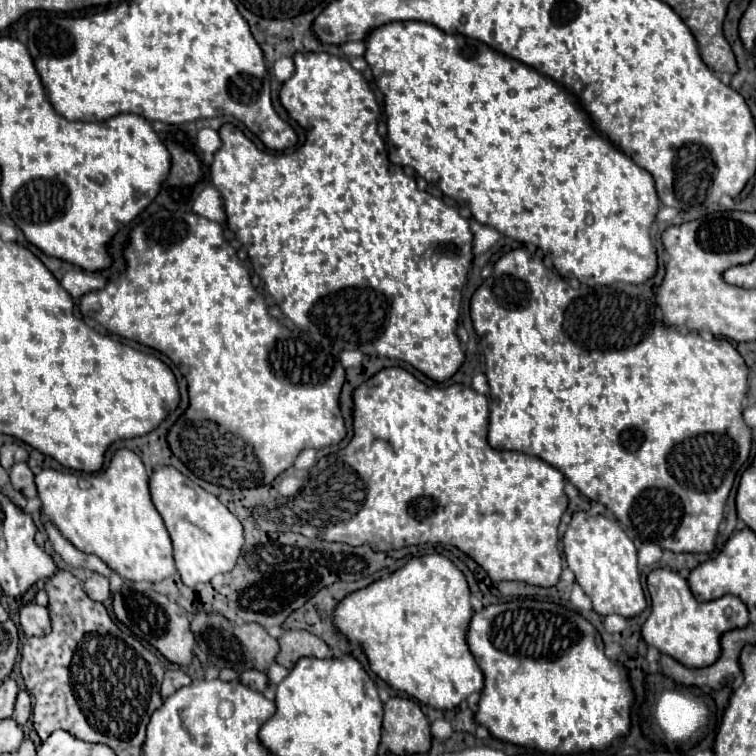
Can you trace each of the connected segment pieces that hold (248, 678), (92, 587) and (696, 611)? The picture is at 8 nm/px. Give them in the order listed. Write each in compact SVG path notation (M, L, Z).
M257 669L243 671L243 673L239 675L239 681L241 681L243 685L247 685L247 687L259 691L259 693L265 691L265 687L267 687L267 675L261 673L261 671L257 671Z
M93 573L93 575L83 583L83 589L85 589L85 593L87 593L93 601L99 601L99 603L105 603L105 601L111 597L109 579L103 577L103 575L97 575L97 573Z
M655 569L647 575L647 589L651 595L651 615L641 627L647 645L673 657L685 667L705 667L717 659L719 637L725 629L737 629L749 623L745 603L735 595L723 595L715 601L697 601L689 585L671 569Z

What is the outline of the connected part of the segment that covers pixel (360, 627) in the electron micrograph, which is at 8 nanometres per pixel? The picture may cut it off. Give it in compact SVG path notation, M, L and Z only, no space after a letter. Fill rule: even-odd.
M435 553L413 557L389 577L377 579L371 585L345 595L333 611L333 625L349 643L361 645L371 671L387 685L433 709L453 709L471 693L479 693L483 689L483 673L465 641L471 613L469 587L463 573L447 557Z

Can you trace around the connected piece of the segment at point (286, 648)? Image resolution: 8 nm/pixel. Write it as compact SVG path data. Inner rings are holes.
M287 631L283 637L279 637L279 645L281 651L277 655L277 663L287 669L293 669L301 657L335 657L333 651L329 653L329 645L323 639L311 635L309 631Z

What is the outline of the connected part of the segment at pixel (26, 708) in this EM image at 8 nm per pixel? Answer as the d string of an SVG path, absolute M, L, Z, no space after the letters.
M19 691L17 695L17 701L15 701L15 713L13 713L13 719L17 721L19 727L23 727L27 723L31 715L31 699L29 699L29 693L27 691Z

